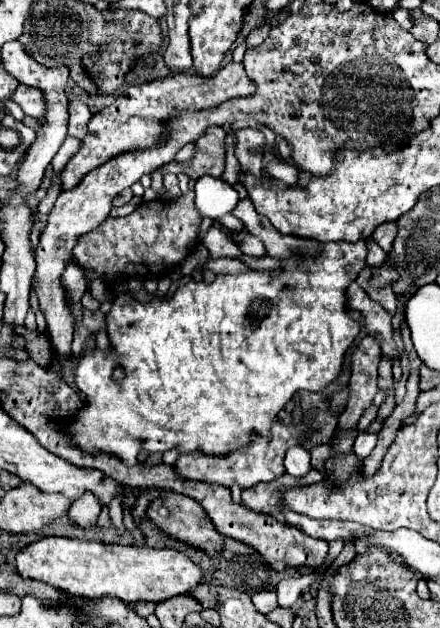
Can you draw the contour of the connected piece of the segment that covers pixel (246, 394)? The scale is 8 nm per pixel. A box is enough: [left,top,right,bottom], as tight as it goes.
[67,240,367,466]

